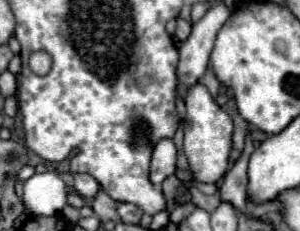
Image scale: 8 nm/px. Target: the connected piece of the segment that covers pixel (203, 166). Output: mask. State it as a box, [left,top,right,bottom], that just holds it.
[183,85,233,183]

